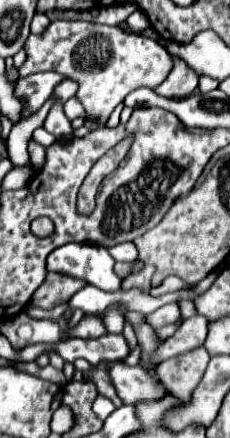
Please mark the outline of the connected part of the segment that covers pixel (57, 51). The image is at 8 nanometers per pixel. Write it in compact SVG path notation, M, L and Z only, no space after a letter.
M53 21L45 33L29 35L23 45L27 59L19 67L19 75L39 71L57 71L79 83L77 99L83 103L89 117L105 123L111 111L139 87L155 89L171 71L171 55L157 41L143 35L127 35L119 27L93 25L85 21Z

